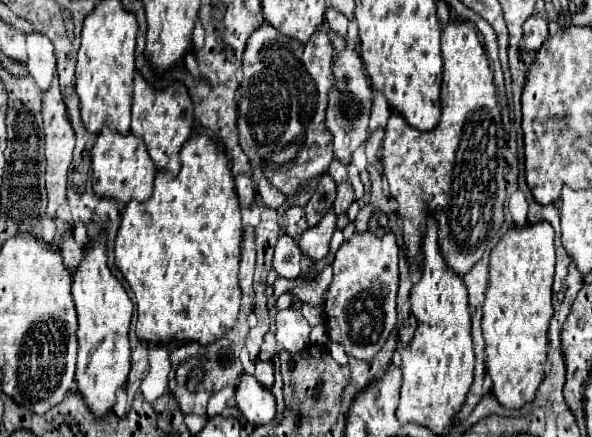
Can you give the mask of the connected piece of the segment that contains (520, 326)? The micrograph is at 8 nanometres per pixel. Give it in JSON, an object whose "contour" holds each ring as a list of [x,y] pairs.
{"contour":[[[546,222],[512,228],[492,248],[490,282],[482,304],[482,336],[486,342],[486,372],[492,378],[492,392],[504,408],[518,410],[526,402],[532,402],[544,380],[554,264],[554,230]]]}

